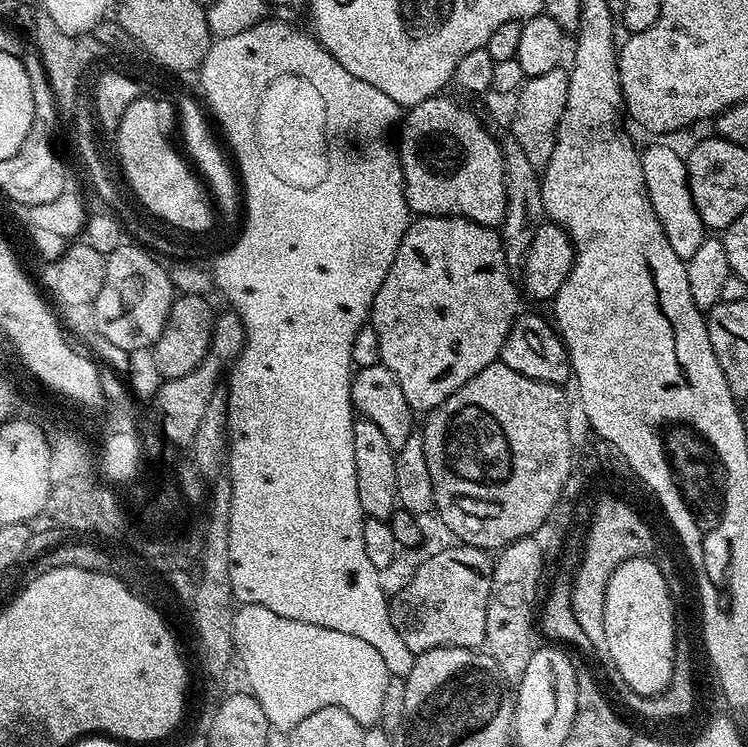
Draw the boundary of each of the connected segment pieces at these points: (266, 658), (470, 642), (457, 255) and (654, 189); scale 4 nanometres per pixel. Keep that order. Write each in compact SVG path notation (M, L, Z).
M253 604L240 613L238 629L252 681L255 681L251 693L264 713L270 715L283 730L298 726L306 714L314 714L314 710L322 706L342 706L365 726L379 721L390 673L382 654L378 654L370 642L362 642L362 638L354 638L338 630L282 618L282 614L274 614L274 610L266 610L266 606L261 604Z
M461 543L460 548L444 548L428 556L416 568L416 573L404 584L404 589L391 601L390 611L394 626L402 634L406 646L417 654L435 648L480 648L487 634L487 606L491 598L493 557L485 549Z
M424 216L421 220L413 219L409 223L406 234L396 251L394 262L382 282L378 286L378 294L372 299L372 311L370 313L370 327L378 334L378 346L380 347L380 363L385 364L398 378L398 386L402 386L402 394L406 394L408 403L413 409L431 410L438 407L454 390L458 390L474 374L478 374L486 366L497 363L499 354L508 344L508 335L512 332L512 326L516 322L520 308L520 296L516 293L516 284L512 281L513 269L508 263L508 254L504 247L504 241L500 239L499 231L495 227L487 228L484 224L475 224L472 220L463 220L460 216Z
M652 144L648 149L645 147L641 151L640 161L648 197L654 206L654 214L670 246L674 246L674 252L686 262L692 257L694 250L702 246L706 238L706 229L688 189L688 165L685 157L681 153L679 156L668 144Z

